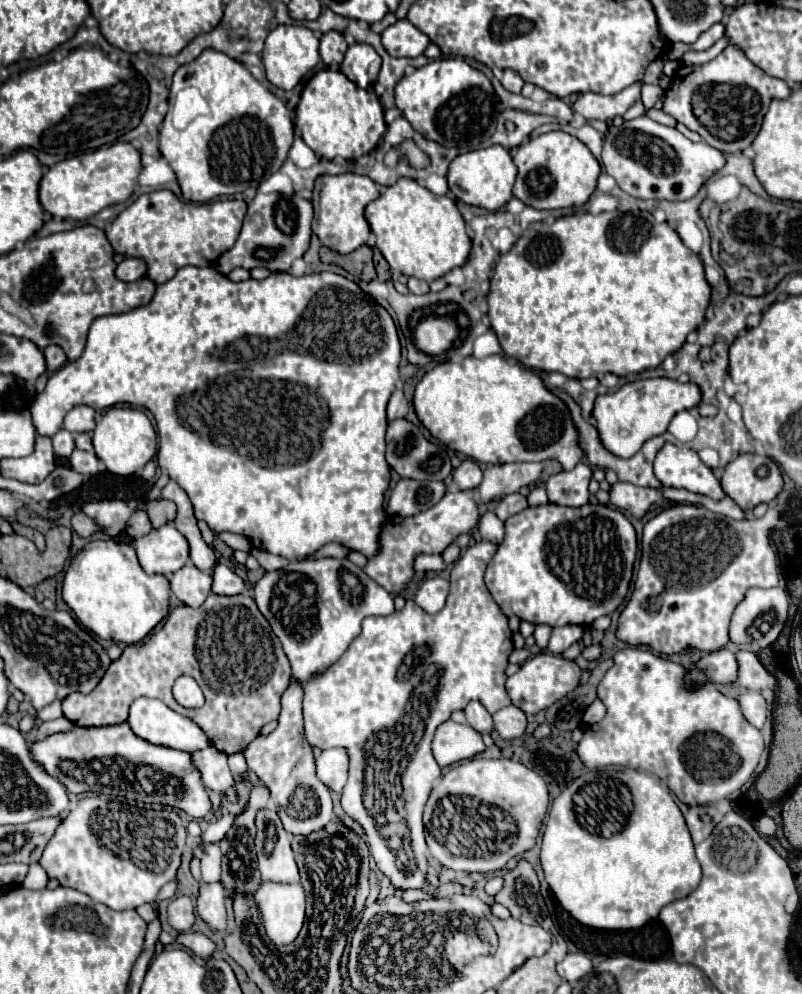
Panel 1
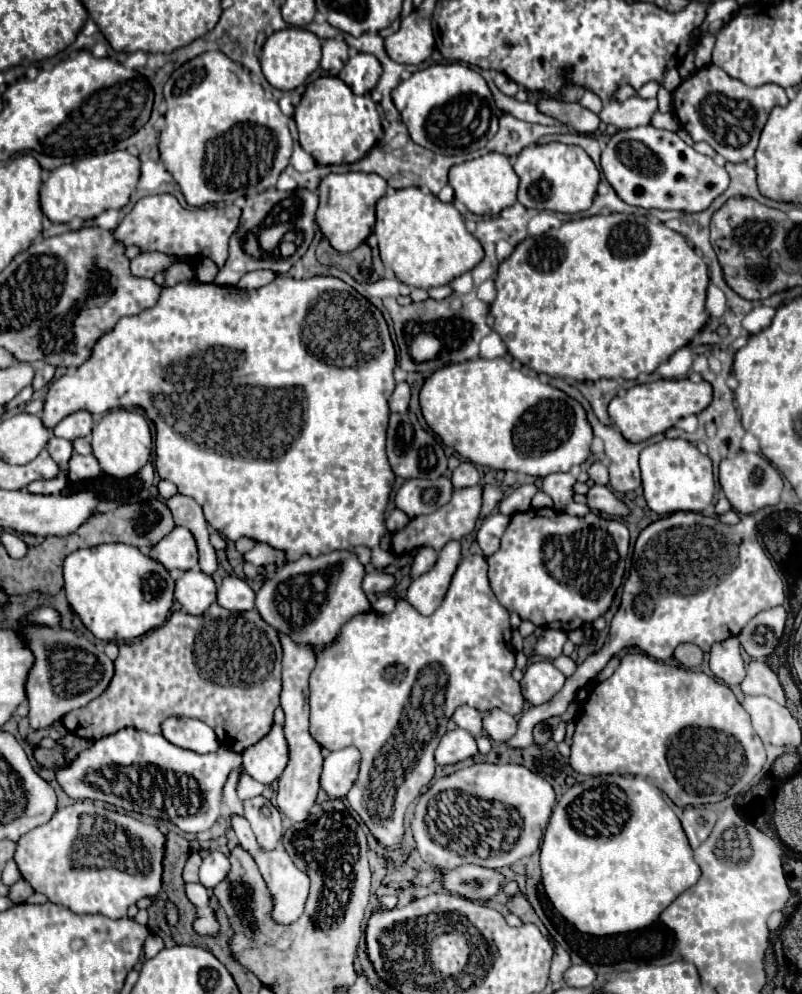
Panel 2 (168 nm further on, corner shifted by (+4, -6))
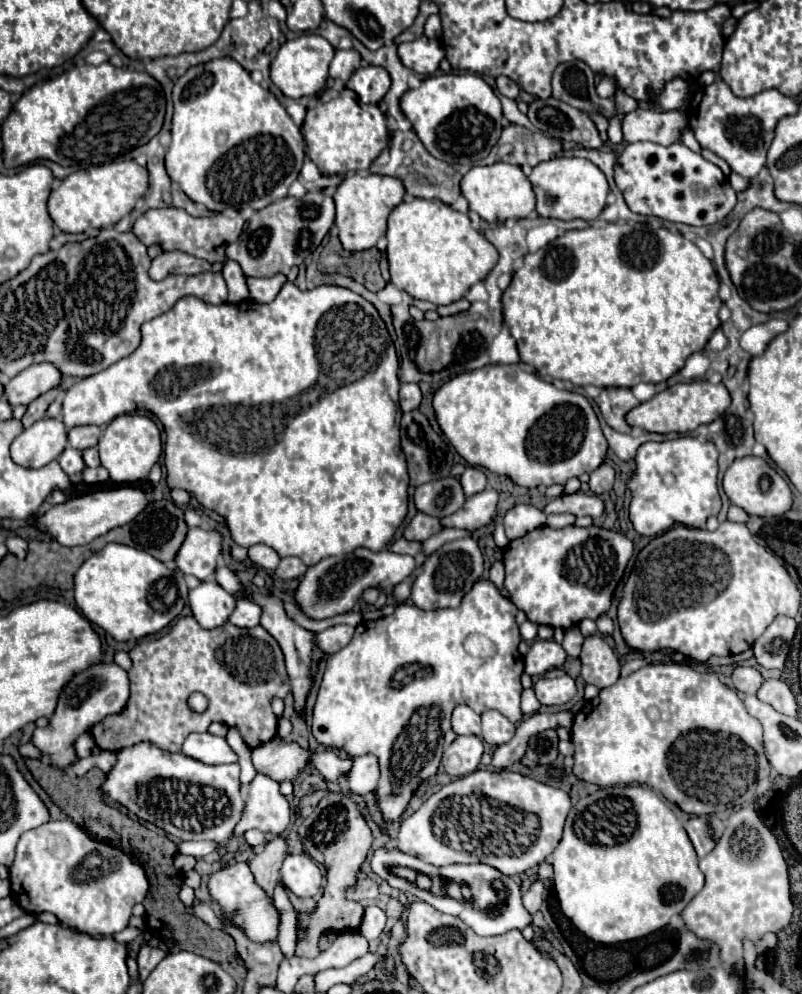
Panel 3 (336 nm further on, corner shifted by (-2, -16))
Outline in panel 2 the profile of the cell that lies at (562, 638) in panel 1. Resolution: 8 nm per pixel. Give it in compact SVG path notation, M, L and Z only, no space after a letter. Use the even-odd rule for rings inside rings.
M547 628L547 630L541 634L541 638L537 640L537 644L535 644L535 654L553 660L553 658L557 658L557 656L561 654L565 642L567 642L567 632Z

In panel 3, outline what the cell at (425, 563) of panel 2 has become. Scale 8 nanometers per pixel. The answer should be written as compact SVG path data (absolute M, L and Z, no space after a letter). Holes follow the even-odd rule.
M407 578L407 580L403 580L401 584L397 584L395 590L393 590L393 598L395 598L397 602L405 602L405 600L409 598L409 588L411 588L411 584L413 584L413 578Z

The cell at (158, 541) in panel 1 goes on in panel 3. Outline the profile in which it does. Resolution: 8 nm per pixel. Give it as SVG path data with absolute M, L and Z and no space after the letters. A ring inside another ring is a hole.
M189 528L187 538L177 554L177 568L183 574L193 574L199 580L209 578L217 568L217 558L223 550L223 536L217 530Z

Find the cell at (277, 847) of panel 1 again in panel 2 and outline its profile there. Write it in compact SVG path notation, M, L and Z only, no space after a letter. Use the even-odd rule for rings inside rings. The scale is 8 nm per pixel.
M263 796L245 800L243 808L245 808L245 818L251 824L261 850L263 852L277 850L283 838L281 814L277 812L277 808Z

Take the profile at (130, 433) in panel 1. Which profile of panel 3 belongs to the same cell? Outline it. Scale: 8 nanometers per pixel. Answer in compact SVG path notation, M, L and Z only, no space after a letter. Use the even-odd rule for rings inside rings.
M123 414L117 416L107 428L105 434L99 438L99 454L101 464L107 468L109 476L117 484L129 484L137 480L145 480L149 476L149 470L161 456L161 434L157 424L149 416L141 414Z

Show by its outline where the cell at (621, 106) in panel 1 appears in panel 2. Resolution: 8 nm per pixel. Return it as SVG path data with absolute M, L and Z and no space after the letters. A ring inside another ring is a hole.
M633 96L623 102L611 100L603 104L603 110L597 116L601 118L601 122L613 124L615 128L637 128L637 126L647 126L655 110L657 110L657 98L643 100Z

